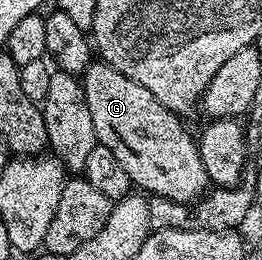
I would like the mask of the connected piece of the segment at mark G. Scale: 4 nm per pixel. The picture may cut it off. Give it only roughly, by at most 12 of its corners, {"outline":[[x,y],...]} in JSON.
{"outline":[[102,60],[81,81],[96,143],[156,198],[208,189],[198,141]]}

